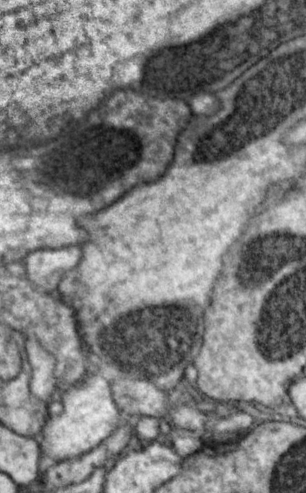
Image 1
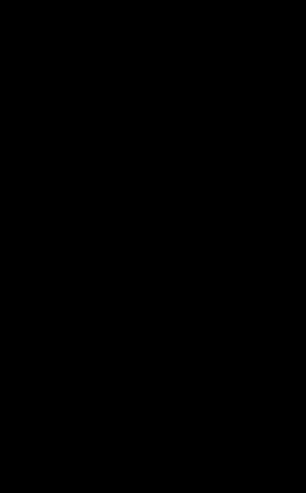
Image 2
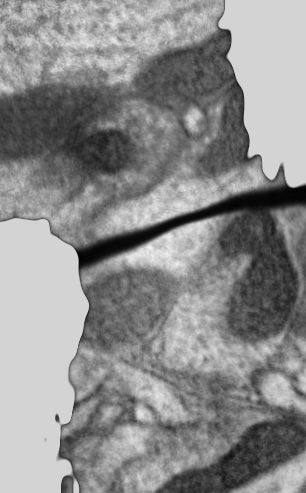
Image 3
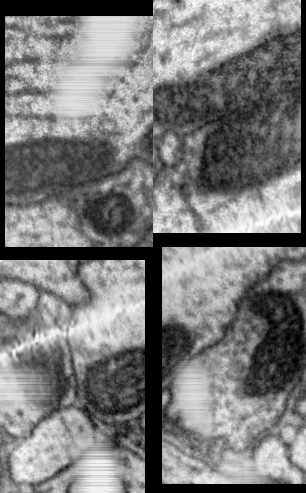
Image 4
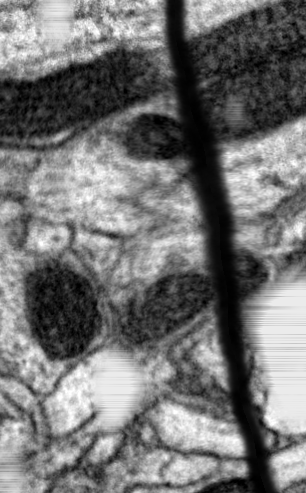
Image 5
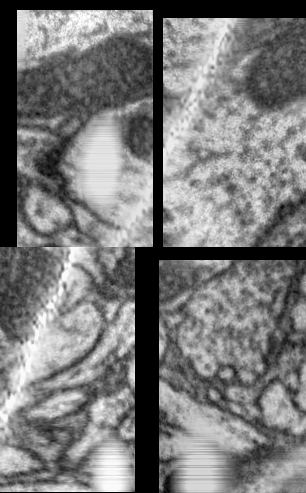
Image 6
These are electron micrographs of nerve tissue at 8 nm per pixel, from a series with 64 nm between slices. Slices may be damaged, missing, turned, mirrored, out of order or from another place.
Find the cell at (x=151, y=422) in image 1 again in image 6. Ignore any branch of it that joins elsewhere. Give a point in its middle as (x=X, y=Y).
(x=64, y=402)

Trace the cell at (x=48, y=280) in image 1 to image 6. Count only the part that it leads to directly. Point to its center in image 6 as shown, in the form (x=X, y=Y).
(x=47, y=213)

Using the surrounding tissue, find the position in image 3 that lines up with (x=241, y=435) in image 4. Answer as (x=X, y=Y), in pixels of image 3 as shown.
(x=244, y=371)

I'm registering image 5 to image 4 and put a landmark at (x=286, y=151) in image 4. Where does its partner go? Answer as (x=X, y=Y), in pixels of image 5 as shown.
(x=283, y=106)

